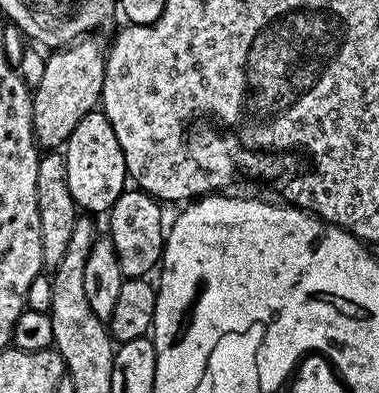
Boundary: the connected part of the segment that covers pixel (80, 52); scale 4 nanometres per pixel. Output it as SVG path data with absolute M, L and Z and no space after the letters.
M85 36L52 51L45 58L43 80L32 87L33 134L38 147L45 152L53 152L64 147L66 140L75 132L75 124L98 109L103 92L106 51L96 42L96 37Z

